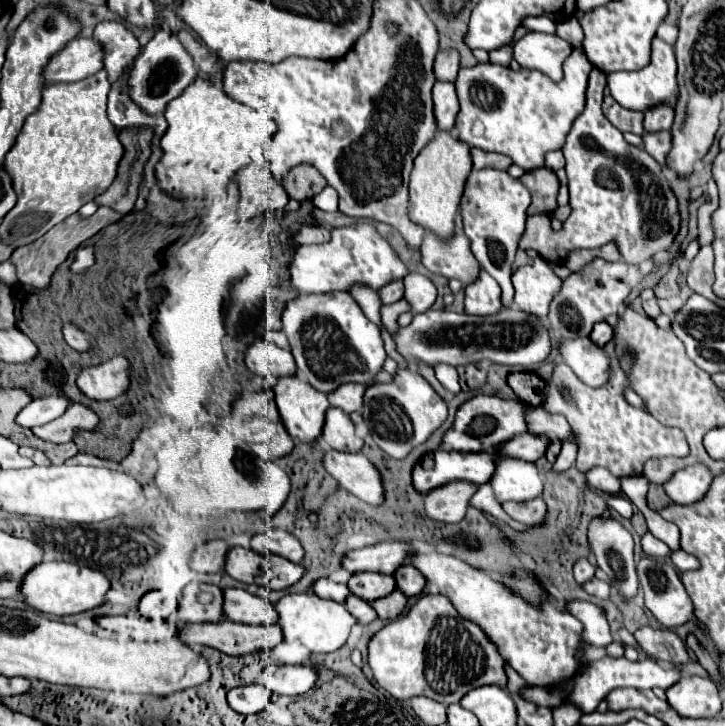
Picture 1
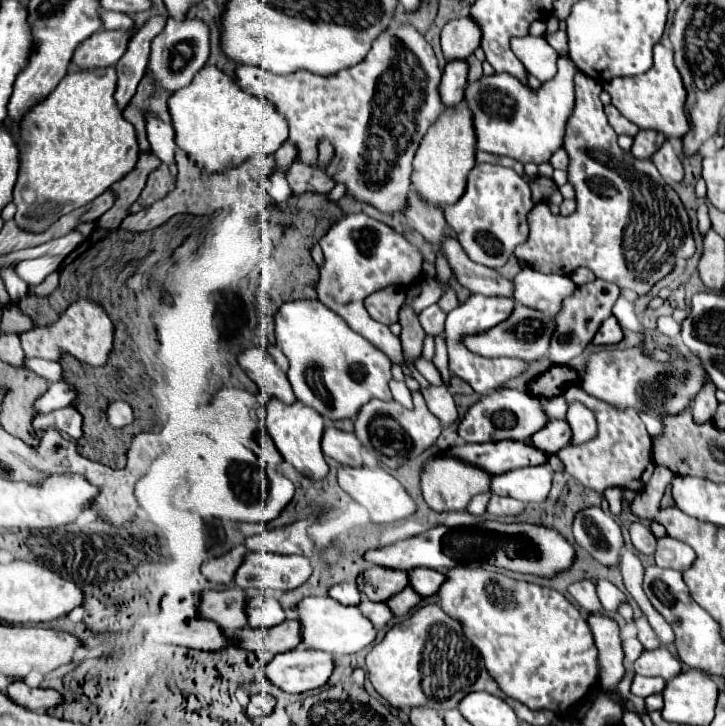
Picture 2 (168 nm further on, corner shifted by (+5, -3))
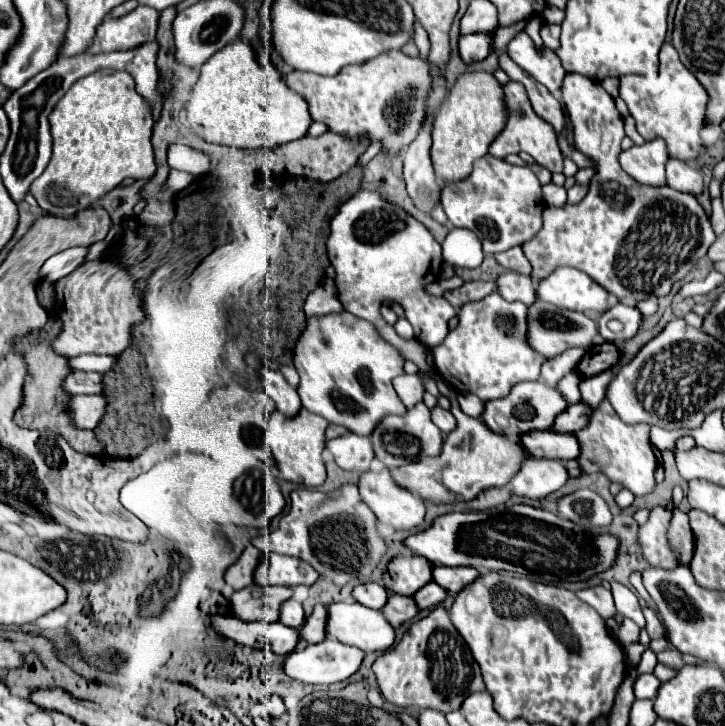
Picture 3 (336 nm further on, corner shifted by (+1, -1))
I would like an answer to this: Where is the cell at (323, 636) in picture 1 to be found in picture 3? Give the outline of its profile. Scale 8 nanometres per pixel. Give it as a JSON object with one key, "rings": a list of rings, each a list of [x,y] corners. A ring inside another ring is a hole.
{"rings":[[[335,602],[327,606],[327,612],[327,638],[355,646],[363,652],[385,650],[395,642],[395,630],[387,624],[379,610],[365,608],[357,602]]]}

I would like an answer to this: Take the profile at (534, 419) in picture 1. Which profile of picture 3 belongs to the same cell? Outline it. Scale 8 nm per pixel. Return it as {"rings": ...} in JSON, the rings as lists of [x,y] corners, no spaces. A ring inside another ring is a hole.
{"rings":[[[569,372],[567,376],[563,376],[561,380],[559,380],[559,384],[555,386],[559,392],[561,392],[561,396],[567,400],[567,404],[577,404],[579,402],[579,382],[581,382],[583,378],[581,376],[577,376],[577,372]]]}

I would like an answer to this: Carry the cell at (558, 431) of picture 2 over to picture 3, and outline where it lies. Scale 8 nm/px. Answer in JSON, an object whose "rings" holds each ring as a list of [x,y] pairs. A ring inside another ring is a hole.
{"rings":[[[583,402],[575,404],[575,406],[567,406],[565,412],[561,412],[555,422],[553,422],[553,432],[579,432],[589,424],[589,416],[591,416],[591,408],[585,406]]]}

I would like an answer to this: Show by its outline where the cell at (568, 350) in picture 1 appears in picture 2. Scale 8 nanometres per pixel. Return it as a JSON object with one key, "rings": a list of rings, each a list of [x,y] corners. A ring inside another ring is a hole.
{"rings":[[[643,340],[631,348],[595,352],[587,362],[587,372],[581,374],[581,388],[617,410],[635,408],[637,412],[651,412],[655,416],[679,414],[679,410],[685,410],[685,406],[693,404],[703,384],[709,382],[709,374],[701,370],[701,364],[691,356],[691,352],[671,356],[667,368],[665,362],[657,362],[647,356],[651,350],[663,348],[653,340]]]}

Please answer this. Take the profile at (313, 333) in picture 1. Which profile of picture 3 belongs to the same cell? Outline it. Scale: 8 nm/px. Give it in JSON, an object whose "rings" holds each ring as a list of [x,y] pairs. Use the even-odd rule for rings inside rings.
{"rings":[[[349,312],[307,318],[305,330],[299,334],[293,348],[293,366],[301,376],[297,392],[301,396],[303,408],[323,416],[331,424],[341,424],[347,430],[361,436],[369,436],[377,426],[377,420],[381,420],[381,416],[405,412],[405,406],[391,384],[395,376],[403,374],[403,362],[403,356],[393,346],[377,338],[375,328],[367,320],[361,320]]]}

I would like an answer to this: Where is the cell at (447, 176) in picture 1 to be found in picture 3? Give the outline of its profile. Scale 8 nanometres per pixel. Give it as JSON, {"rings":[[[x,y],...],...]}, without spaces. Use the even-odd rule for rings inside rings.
{"rings":[[[469,72],[461,74],[455,86],[449,90],[447,100],[441,104],[439,112],[433,118],[431,130],[431,160],[435,176],[447,184],[465,180],[471,170],[473,162],[487,154],[489,144],[501,132],[505,124],[505,106],[503,106],[503,92],[501,84],[487,72]]]}

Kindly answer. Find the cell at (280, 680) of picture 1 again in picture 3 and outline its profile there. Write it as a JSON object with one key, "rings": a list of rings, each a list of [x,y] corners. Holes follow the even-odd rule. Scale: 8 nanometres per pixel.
{"rings":[[[323,640],[319,644],[297,646],[293,652],[289,652],[283,662],[283,672],[289,678],[297,682],[305,682],[305,684],[333,684],[333,682],[347,680],[353,672],[357,672],[361,660],[363,660],[361,650],[353,646],[337,644],[337,640]]]}

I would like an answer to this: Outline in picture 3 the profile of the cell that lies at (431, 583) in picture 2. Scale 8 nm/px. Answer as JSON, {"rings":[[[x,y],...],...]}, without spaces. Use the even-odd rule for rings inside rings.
{"rings":[[[433,566],[433,582],[437,582],[447,592],[457,594],[465,584],[471,584],[477,578],[477,570],[473,568],[445,568]]]}

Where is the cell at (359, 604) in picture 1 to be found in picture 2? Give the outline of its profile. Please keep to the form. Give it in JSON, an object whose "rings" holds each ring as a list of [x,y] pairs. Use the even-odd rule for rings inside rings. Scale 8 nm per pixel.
{"rings":[[[361,598],[361,604],[359,604],[359,610],[373,622],[373,626],[377,630],[381,630],[387,622],[393,620],[393,612],[389,610],[389,606],[385,602],[371,602],[369,598]]]}

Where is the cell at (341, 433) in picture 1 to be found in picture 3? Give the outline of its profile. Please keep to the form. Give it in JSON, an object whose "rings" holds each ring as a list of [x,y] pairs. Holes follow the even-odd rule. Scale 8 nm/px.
{"rings":[[[345,434],[327,442],[327,450],[333,454],[335,462],[343,470],[369,470],[369,462],[373,458],[373,448],[369,436]]]}

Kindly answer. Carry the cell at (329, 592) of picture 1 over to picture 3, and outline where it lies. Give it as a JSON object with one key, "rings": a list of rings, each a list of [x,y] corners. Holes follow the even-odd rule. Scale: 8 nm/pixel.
{"rings":[[[369,582],[369,584],[359,584],[359,586],[355,586],[353,592],[351,592],[351,596],[353,596],[359,604],[363,604],[363,606],[367,606],[367,608],[375,608],[375,610],[383,608],[383,604],[385,604],[385,600],[387,600],[385,588],[383,588],[381,584],[377,584],[377,582]]]}

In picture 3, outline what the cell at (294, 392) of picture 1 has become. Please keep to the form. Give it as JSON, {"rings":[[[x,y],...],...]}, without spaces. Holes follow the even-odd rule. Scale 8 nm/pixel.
{"rings":[[[301,408],[295,416],[285,416],[279,410],[273,410],[267,422],[265,438],[271,456],[275,458],[281,476],[295,484],[305,486],[321,486],[327,478],[325,462],[323,462],[323,448],[325,448],[325,428],[327,420]]]}

